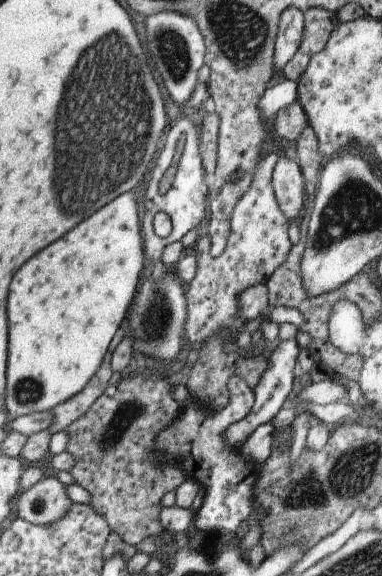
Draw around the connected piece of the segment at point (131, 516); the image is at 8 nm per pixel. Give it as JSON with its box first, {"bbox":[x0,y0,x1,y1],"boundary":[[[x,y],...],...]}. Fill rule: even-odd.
{"bbox":[65,374,186,546],"boundary":[[[127,374],[122,377],[119,381],[116,389],[116,394],[114,397],[108,397],[108,395],[102,395],[98,397],[98,400],[86,411],[86,414],[79,418],[77,421],[74,421],[74,424],[71,424],[66,430],[66,435],[68,436],[68,445],[66,445],[65,451],[70,453],[70,456],[76,460],[74,466],[68,471],[72,474],[72,478],[74,478],[74,482],[82,486],[82,488],[88,489],[90,491],[90,499],[92,500],[89,504],[95,513],[98,513],[105,521],[108,523],[109,529],[111,533],[116,533],[122,541],[126,544],[130,544],[132,546],[138,545],[138,543],[148,537],[159,537],[163,533],[163,528],[159,523],[159,516],[162,512],[161,500],[166,493],[175,491],[177,488],[182,485],[186,481],[185,474],[177,464],[173,464],[168,468],[163,467],[163,460],[160,460],[154,453],[154,441],[158,436],[158,433],[165,429],[180,413],[179,404],[172,398],[173,389],[168,389],[168,385],[166,385],[166,381],[164,379],[158,379],[158,377],[153,377],[150,379],[144,379],[140,375],[140,377],[129,378]]]}

